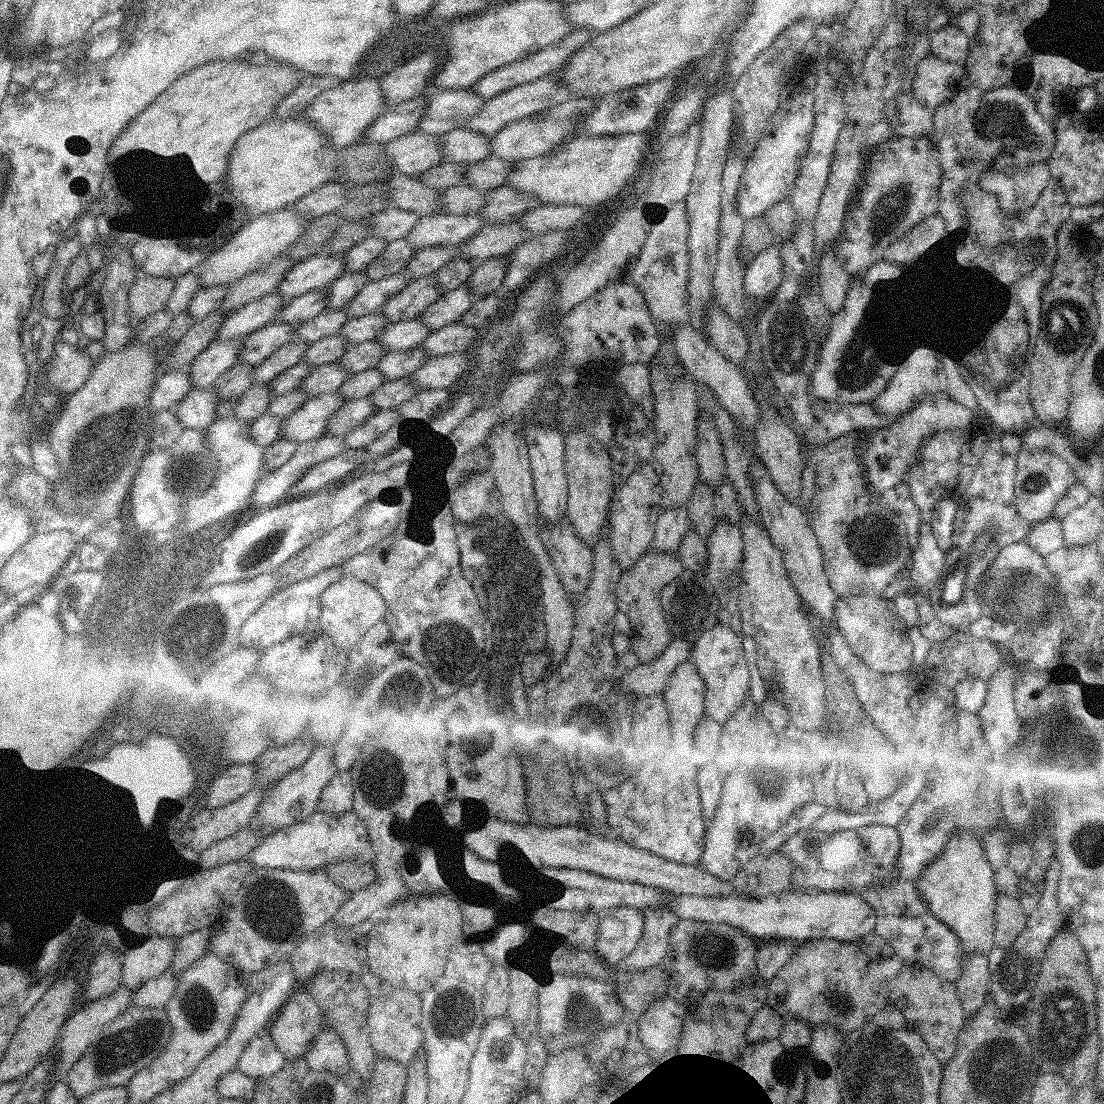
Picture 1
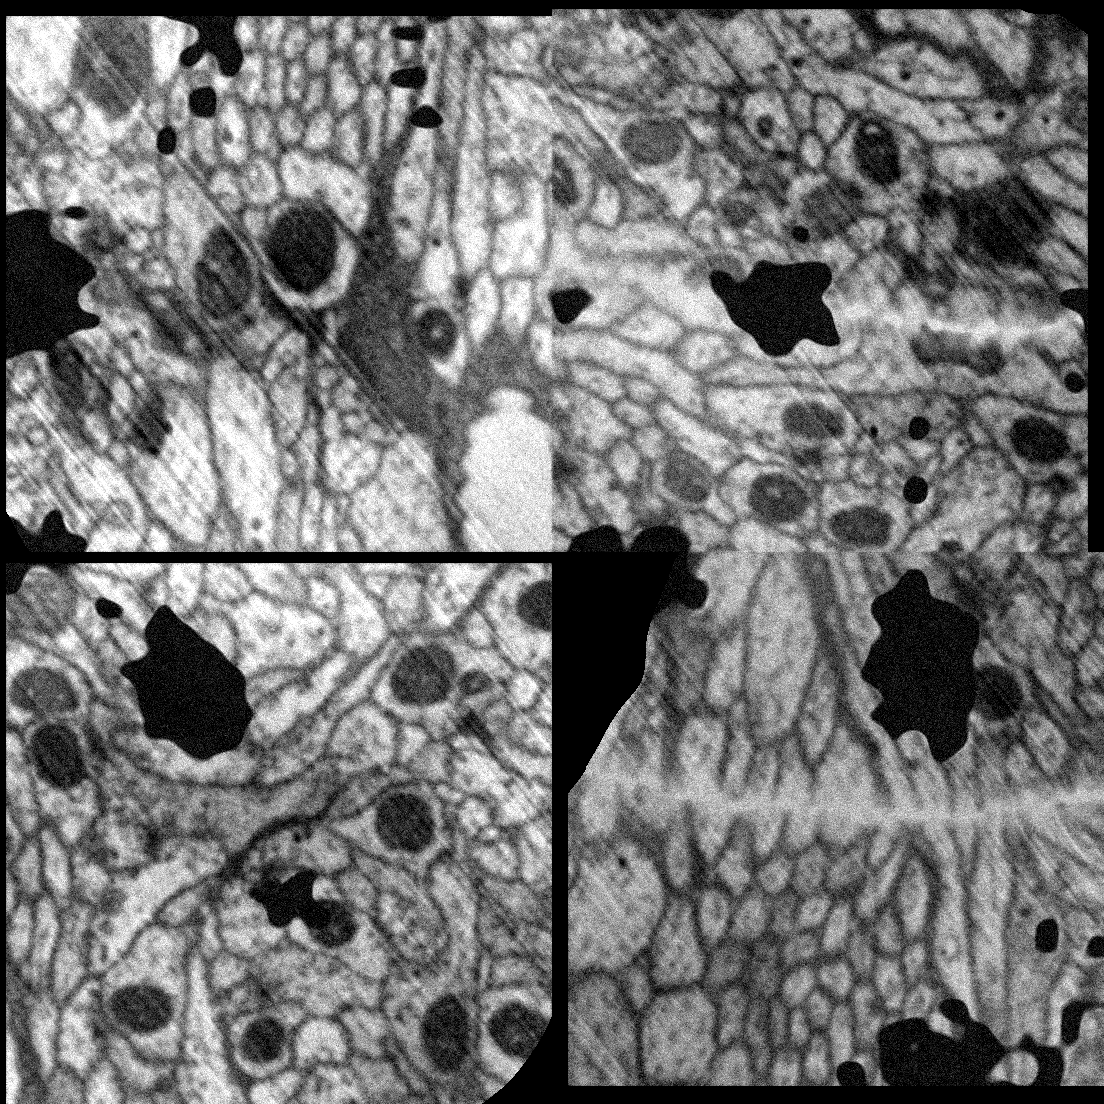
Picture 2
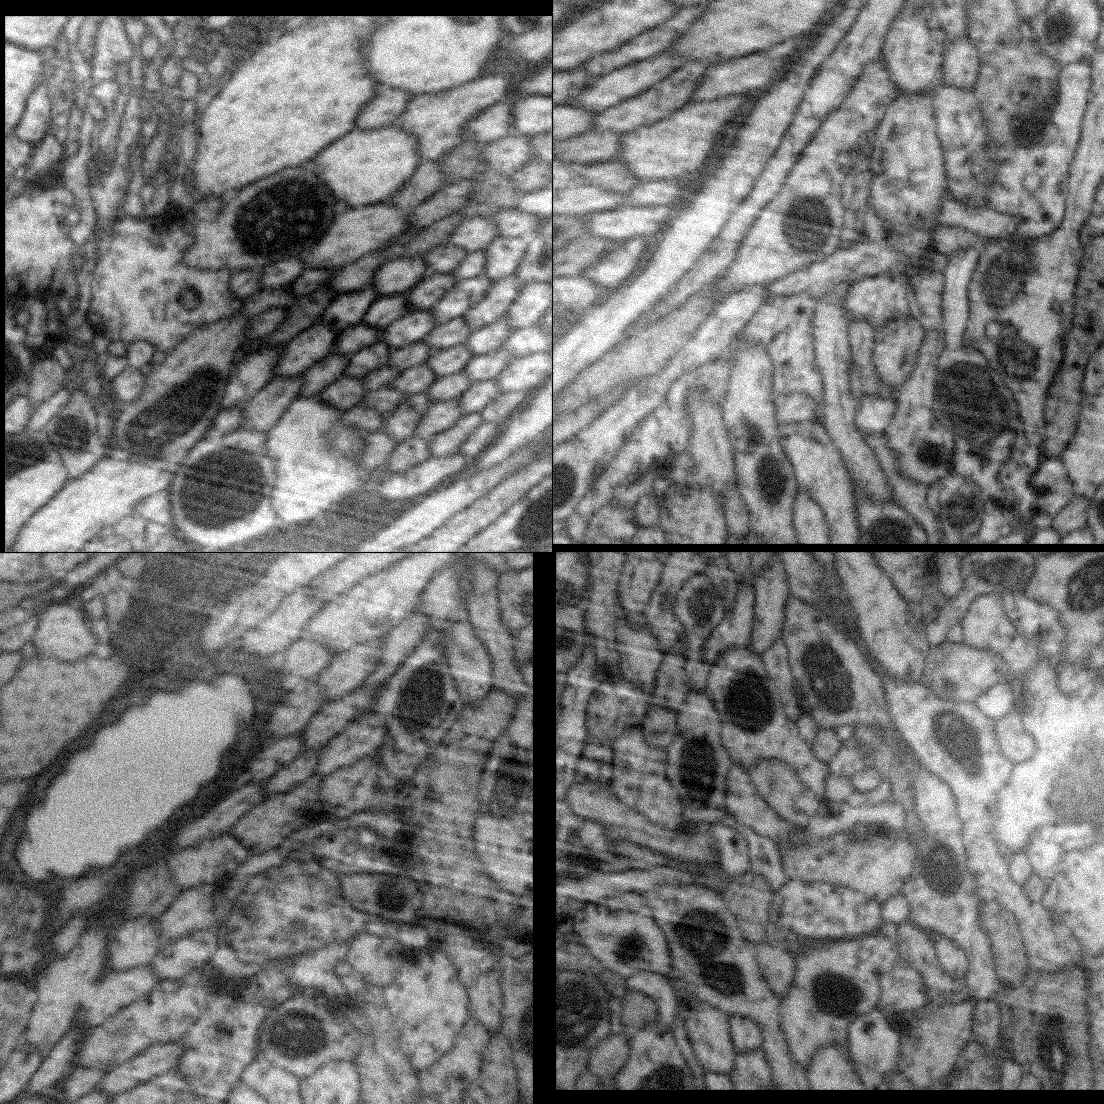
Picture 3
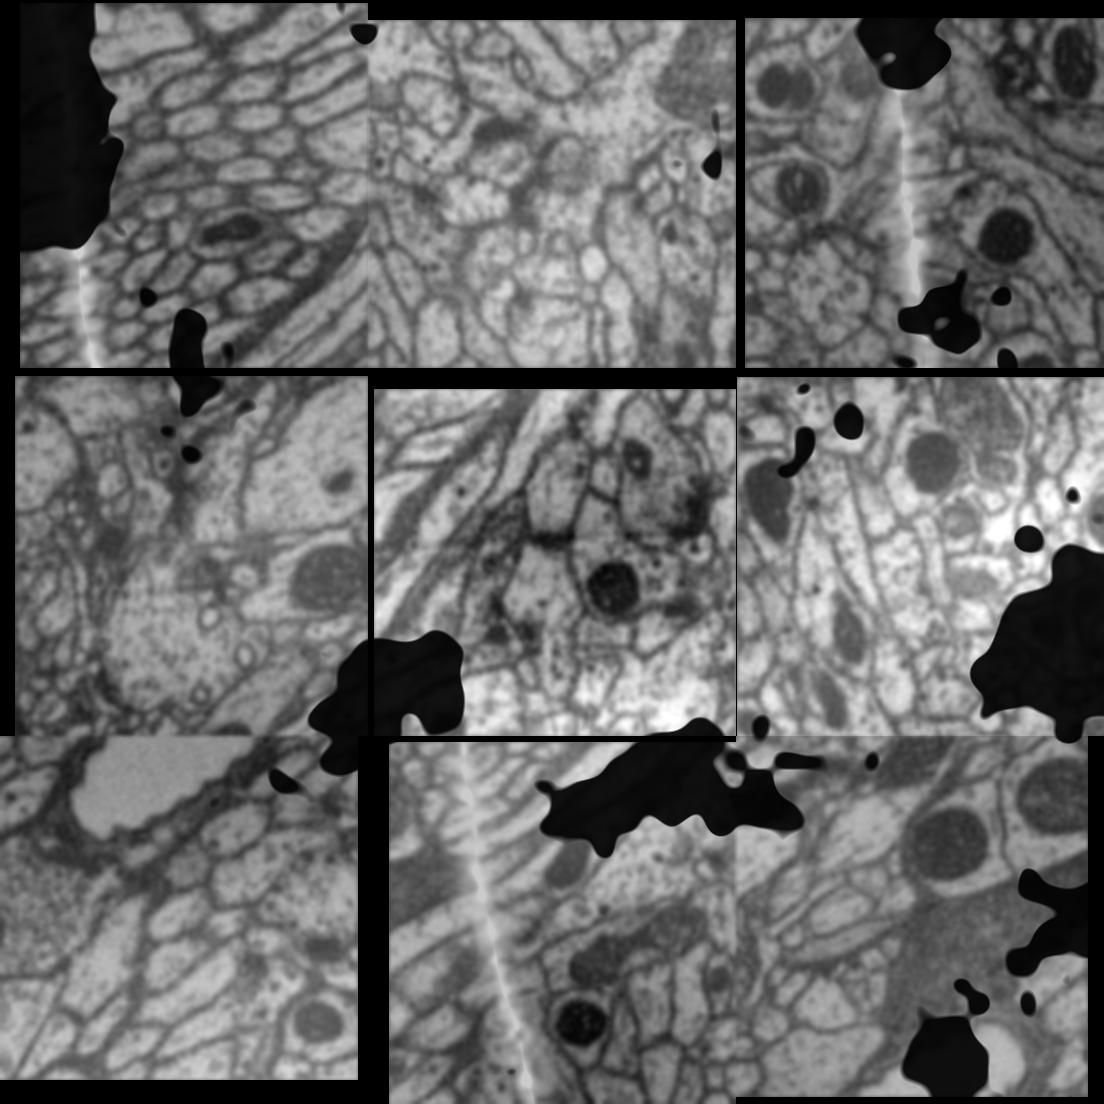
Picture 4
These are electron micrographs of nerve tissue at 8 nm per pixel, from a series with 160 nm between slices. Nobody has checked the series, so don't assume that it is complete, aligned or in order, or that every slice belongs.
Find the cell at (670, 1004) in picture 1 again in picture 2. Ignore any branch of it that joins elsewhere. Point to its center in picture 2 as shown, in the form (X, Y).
(516, 800)

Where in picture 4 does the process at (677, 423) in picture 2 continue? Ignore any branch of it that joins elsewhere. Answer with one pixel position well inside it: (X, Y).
(719, 1047)

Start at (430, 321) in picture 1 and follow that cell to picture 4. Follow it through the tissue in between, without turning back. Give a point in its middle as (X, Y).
(211, 277)

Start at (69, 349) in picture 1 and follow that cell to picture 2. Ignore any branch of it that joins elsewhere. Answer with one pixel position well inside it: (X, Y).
(156, 275)

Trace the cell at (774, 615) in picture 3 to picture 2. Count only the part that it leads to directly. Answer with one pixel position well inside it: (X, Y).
(677, 383)

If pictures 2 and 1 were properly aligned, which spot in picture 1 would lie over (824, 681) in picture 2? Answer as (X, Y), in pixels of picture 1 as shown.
(701, 83)

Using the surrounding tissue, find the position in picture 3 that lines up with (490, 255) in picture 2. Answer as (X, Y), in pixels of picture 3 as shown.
(294, 629)

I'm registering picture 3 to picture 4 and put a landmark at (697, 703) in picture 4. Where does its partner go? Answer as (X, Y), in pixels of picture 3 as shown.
(1062, 317)

